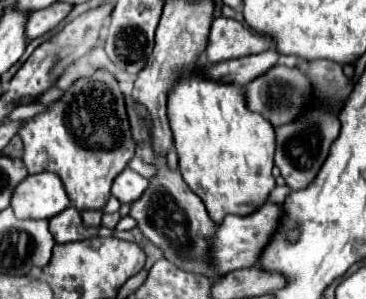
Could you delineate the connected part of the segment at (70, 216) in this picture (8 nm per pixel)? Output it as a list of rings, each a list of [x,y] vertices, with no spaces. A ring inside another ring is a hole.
[[[69,206],[67,210],[63,210],[61,214],[57,214],[55,218],[49,220],[49,230],[53,234],[53,238],[57,242],[75,242],[75,240],[87,240],[97,236],[99,228],[91,228],[87,230],[83,226],[81,214],[77,208]]]

